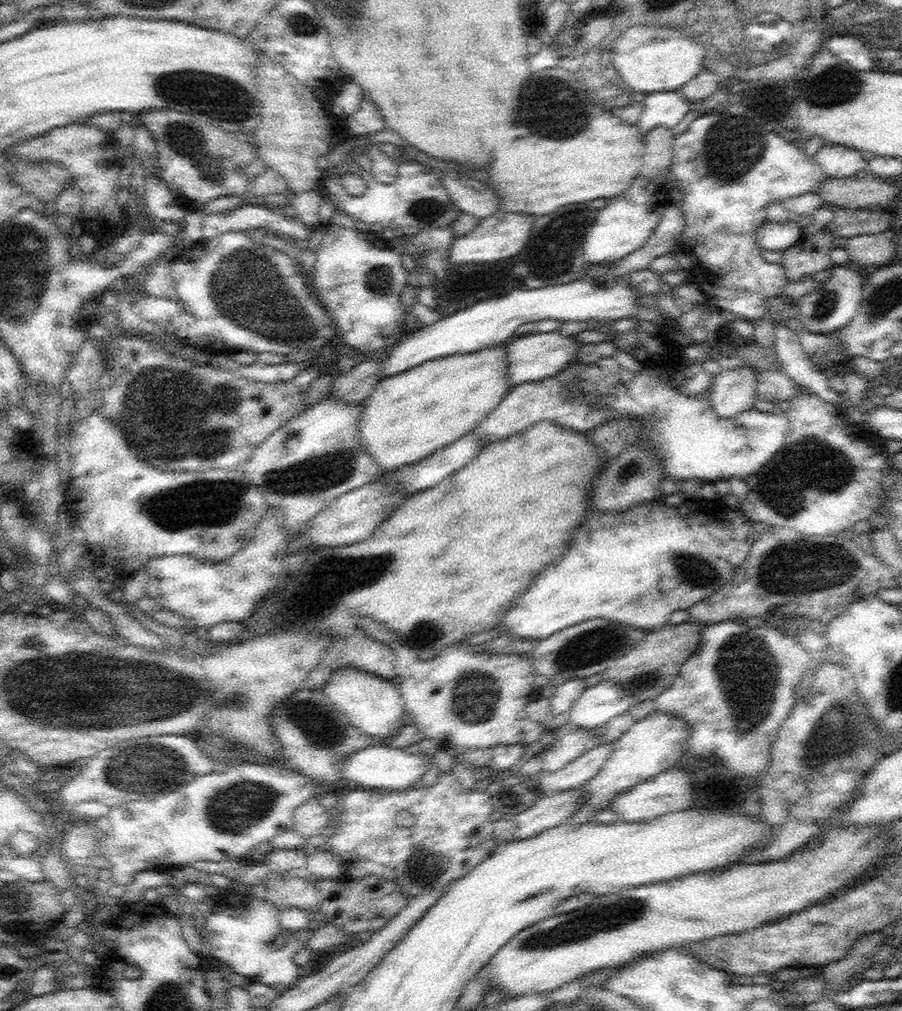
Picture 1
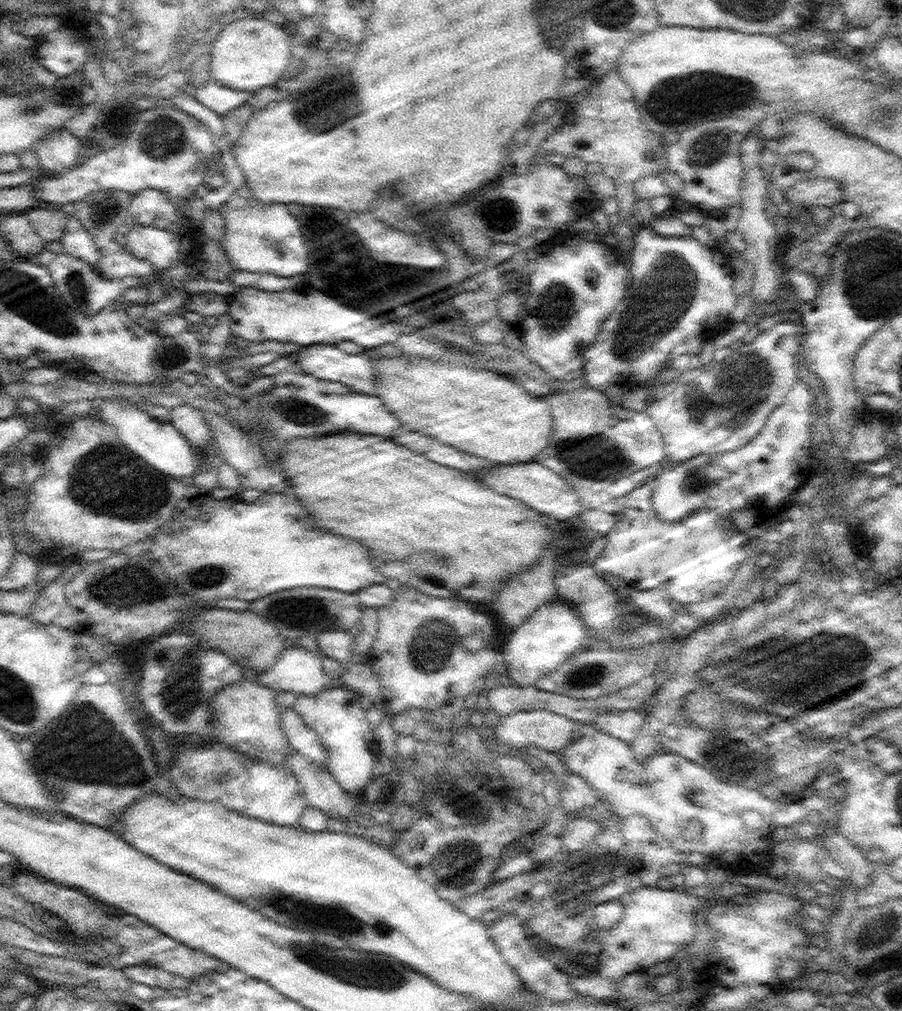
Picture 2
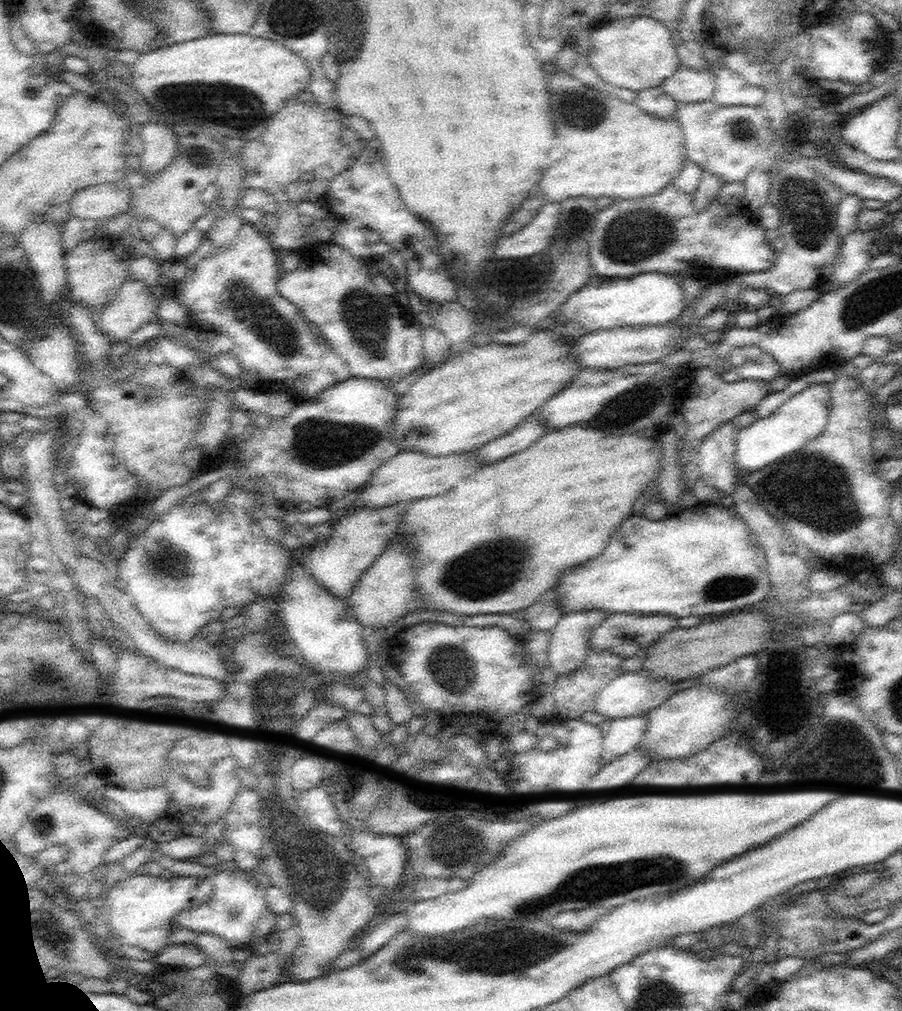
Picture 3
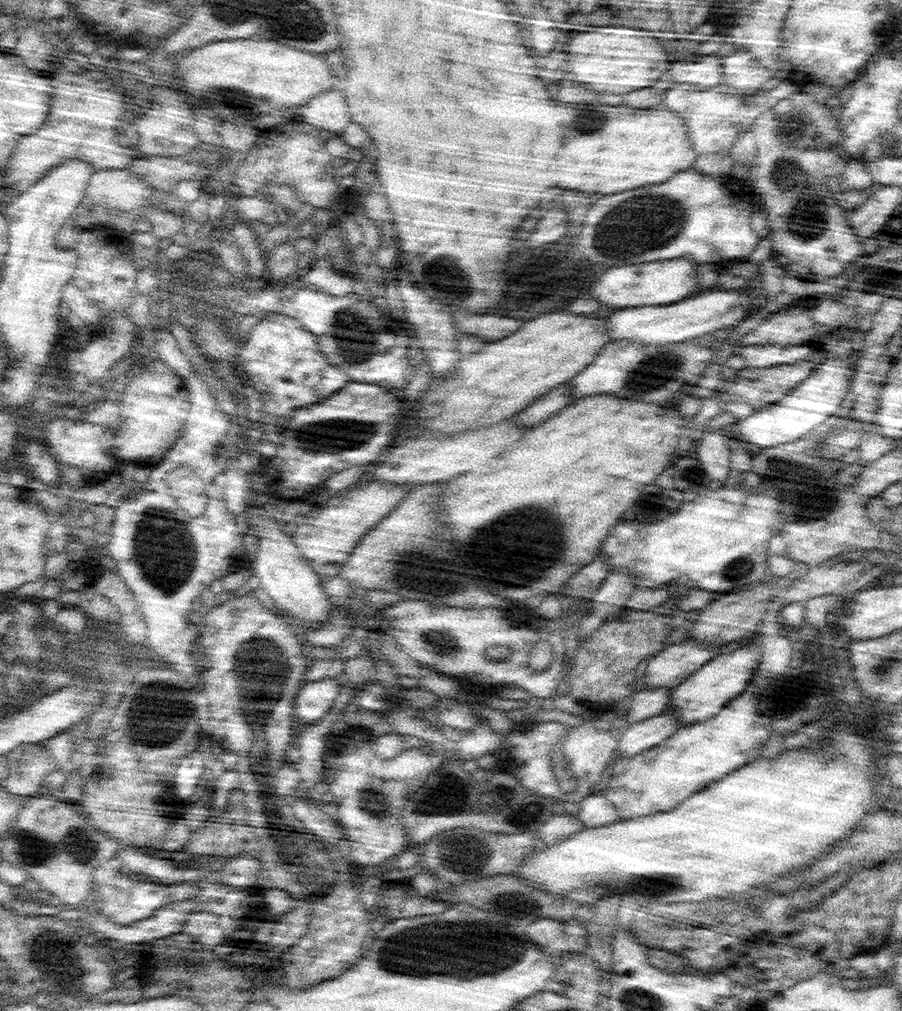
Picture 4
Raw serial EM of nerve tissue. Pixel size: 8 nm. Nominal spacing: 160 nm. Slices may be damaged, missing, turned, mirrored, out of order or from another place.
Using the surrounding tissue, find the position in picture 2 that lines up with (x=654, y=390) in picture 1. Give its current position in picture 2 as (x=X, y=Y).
(x=254, y=406)

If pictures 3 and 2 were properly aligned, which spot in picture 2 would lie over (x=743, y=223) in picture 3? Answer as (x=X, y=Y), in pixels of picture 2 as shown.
(x=166, y=224)

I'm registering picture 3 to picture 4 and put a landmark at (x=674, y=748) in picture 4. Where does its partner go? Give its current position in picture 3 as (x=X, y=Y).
(x=679, y=763)

